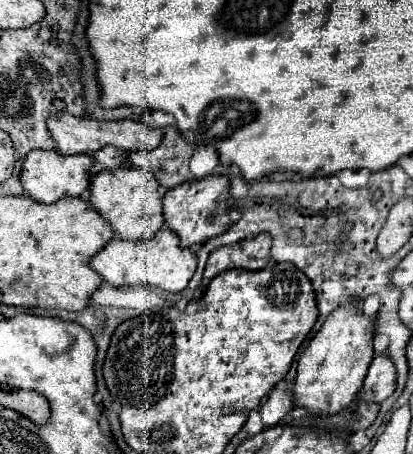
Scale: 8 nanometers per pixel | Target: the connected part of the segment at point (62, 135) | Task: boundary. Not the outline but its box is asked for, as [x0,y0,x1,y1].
[47,113,163,155]

